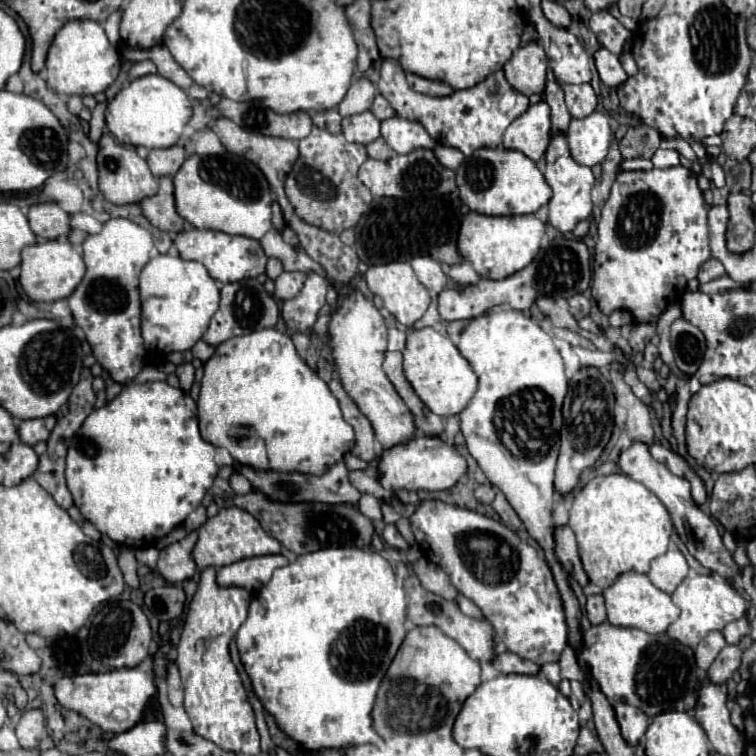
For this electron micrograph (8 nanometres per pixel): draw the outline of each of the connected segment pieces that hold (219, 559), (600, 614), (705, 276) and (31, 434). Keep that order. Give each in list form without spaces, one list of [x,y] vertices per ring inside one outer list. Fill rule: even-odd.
[[[234,506],[234,508],[220,510],[218,516],[210,518],[198,530],[198,542],[196,542],[196,548],[194,548],[194,560],[196,560],[198,570],[204,570],[208,566],[222,568],[222,566],[234,564],[234,562],[244,560],[244,558],[280,554],[280,552],[282,552],[280,542],[276,538],[272,538],[270,534],[266,534],[252,514],[248,514],[246,510]]]
[[[588,596],[586,616],[592,624],[606,622],[606,608],[604,608],[604,598],[602,596]]]
[[[712,258],[710,262],[704,262],[704,264],[700,266],[698,282],[700,282],[700,284],[704,284],[704,282],[710,282],[710,280],[714,280],[714,278],[722,276],[722,274],[724,274],[724,266],[722,266],[716,258]]]
[[[46,416],[46,418],[34,418],[34,420],[22,420],[18,422],[18,434],[20,440],[28,446],[34,446],[36,442],[48,440],[52,428],[56,424],[54,416]]]

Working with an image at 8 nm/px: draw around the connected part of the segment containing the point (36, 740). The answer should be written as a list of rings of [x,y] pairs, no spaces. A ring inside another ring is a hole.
[[[26,710],[16,726],[16,738],[22,748],[38,748],[44,734],[46,720],[42,710]]]

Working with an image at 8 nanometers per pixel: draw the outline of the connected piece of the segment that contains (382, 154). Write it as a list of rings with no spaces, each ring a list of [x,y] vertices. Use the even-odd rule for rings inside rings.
[[[378,138],[378,140],[370,142],[370,144],[366,146],[366,150],[368,150],[368,156],[374,158],[374,160],[390,160],[390,158],[396,154],[396,152],[386,144],[384,138]]]

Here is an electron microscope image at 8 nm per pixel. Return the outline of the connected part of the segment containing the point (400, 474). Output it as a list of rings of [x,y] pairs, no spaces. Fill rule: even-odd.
[[[438,436],[414,438],[412,442],[394,446],[386,450],[378,460],[380,484],[390,490],[448,490],[452,488],[468,470],[466,458],[460,452],[452,452],[452,444],[446,444]]]

